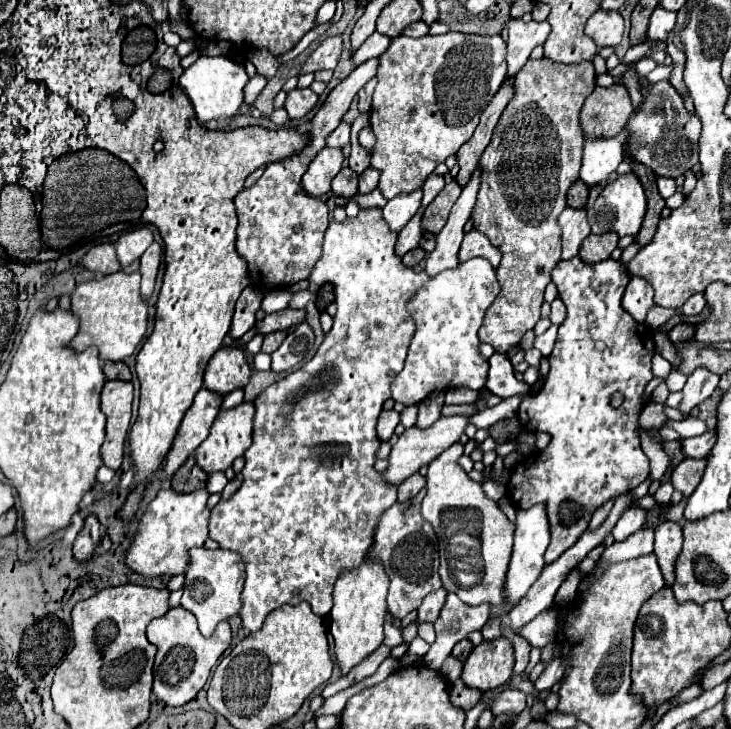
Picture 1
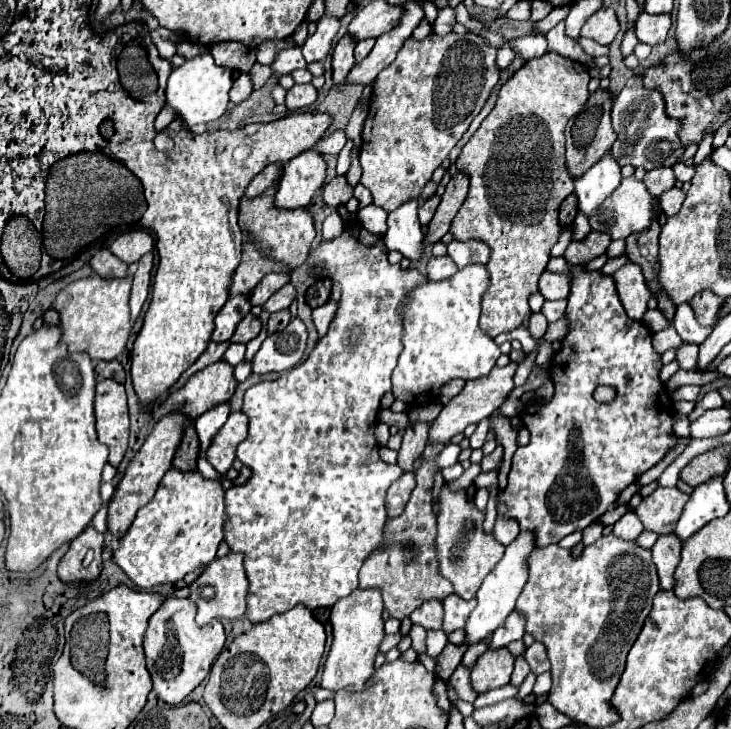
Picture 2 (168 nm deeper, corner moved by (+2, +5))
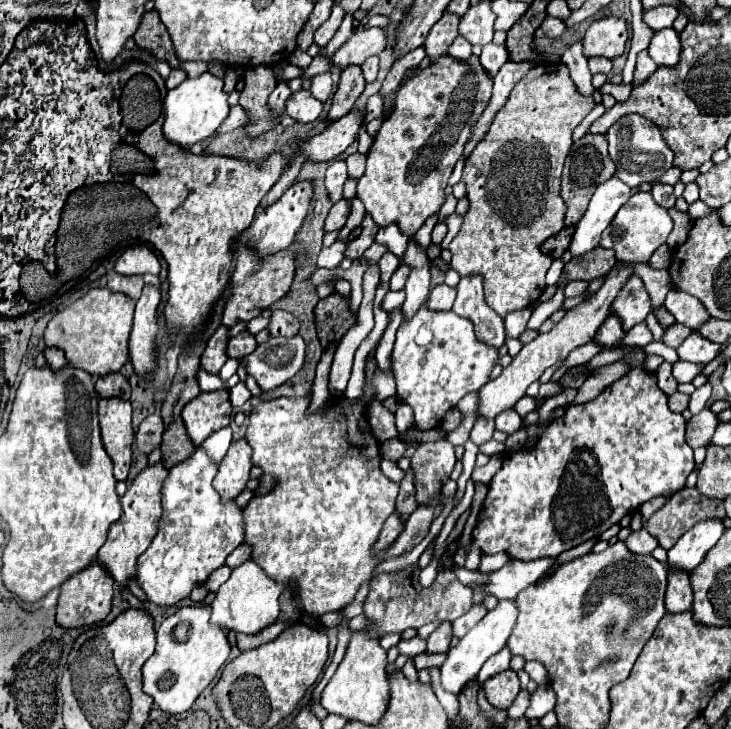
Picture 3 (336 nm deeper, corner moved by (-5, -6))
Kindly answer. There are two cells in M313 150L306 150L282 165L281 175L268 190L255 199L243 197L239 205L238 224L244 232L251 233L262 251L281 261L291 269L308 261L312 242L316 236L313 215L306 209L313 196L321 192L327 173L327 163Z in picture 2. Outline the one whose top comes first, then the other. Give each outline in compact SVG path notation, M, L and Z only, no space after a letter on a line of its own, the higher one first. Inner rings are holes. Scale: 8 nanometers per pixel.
M306 150L282 165L279 185L273 198L279 210L306 208L313 196L321 192L327 173L327 163L313 150Z
M274 182L268 190L255 199L243 197L239 205L238 224L244 232L251 233L258 241L262 251L269 257L281 261L291 269L308 261L312 242L316 236L313 215L306 208L279 210L273 203L279 182Z

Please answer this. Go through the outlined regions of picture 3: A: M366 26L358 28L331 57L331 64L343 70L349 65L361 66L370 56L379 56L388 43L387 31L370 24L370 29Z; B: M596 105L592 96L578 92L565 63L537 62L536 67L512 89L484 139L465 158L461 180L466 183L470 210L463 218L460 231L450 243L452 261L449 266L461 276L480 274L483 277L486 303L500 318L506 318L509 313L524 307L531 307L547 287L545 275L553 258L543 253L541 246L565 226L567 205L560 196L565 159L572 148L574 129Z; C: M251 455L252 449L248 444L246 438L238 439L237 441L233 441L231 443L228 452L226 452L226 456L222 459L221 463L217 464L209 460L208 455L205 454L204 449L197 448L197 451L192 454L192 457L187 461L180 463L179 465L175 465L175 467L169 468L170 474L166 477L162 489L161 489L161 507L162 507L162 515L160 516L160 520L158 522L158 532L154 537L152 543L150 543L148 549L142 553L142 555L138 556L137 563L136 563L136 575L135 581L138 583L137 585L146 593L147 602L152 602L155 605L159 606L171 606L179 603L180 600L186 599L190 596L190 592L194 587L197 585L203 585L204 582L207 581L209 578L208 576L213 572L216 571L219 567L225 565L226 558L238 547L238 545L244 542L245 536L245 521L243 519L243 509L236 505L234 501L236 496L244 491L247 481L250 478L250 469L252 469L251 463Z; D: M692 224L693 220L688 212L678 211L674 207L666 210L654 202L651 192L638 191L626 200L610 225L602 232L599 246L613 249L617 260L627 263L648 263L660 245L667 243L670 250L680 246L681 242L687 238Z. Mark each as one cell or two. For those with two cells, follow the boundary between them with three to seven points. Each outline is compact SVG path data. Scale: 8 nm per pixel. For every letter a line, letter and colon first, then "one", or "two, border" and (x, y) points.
A: one
B: one
C: two, border (218, 464), (217, 471), (212, 479), (212, 485), (223, 499), (233, 500)
D: two, border (667, 209), (672, 227), (666, 237), (666, 242)

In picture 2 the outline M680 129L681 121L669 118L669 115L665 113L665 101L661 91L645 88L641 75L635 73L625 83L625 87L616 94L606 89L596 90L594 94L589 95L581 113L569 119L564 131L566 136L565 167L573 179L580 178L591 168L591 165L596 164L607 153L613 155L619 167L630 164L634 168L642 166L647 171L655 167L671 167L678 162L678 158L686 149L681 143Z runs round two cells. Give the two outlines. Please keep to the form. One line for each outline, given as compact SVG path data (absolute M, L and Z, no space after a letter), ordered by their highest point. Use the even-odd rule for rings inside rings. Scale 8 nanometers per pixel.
M635 73L625 83L625 87L613 96L611 109L611 125L617 133L610 154L619 167L630 164L634 168L641 167L653 170L655 167L671 167L684 154L685 147L681 143L681 121L669 118L665 113L665 101L661 91L648 90L642 82L642 77Z
M596 90L594 94L589 95L581 113L569 119L564 131L566 136L565 167L573 179L583 176L591 165L596 164L602 156L610 153L613 143L617 140L617 133L613 131L611 125L613 96L613 92L609 90Z

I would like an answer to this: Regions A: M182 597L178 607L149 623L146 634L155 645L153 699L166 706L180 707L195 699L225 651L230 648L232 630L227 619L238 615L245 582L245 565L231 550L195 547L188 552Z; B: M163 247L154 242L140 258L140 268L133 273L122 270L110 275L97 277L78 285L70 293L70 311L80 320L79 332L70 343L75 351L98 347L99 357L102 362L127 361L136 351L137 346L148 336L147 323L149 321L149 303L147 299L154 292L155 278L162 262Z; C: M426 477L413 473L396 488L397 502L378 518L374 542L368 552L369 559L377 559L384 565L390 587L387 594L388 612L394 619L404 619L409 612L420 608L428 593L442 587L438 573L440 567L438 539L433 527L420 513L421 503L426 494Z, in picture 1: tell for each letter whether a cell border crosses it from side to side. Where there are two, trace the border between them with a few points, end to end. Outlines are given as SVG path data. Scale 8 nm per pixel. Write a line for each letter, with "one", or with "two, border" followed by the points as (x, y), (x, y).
A: two, border (179, 606), (192, 614), (198, 630), (205, 636), (211, 634), (221, 620), (226, 620)
B: two, border (138, 272), (141, 276), (139, 290), (146, 300)
C: two, border (424, 488), (419, 490), (410, 499), (397, 502)

